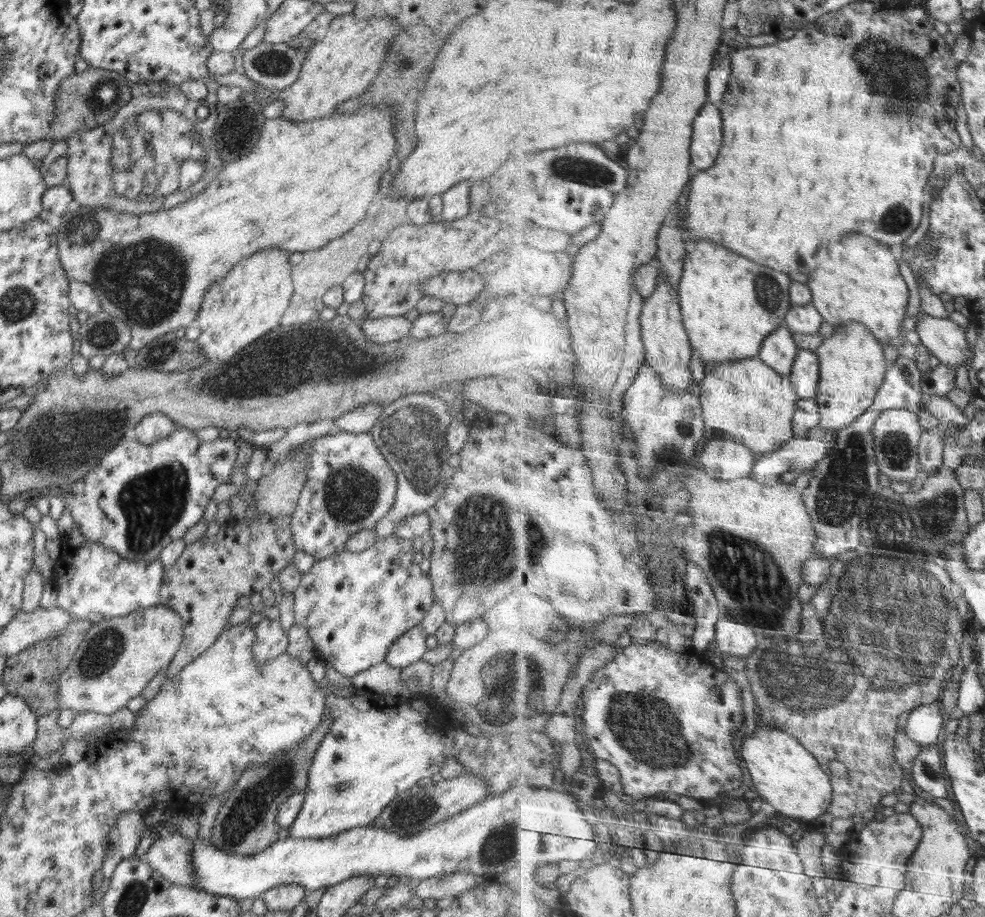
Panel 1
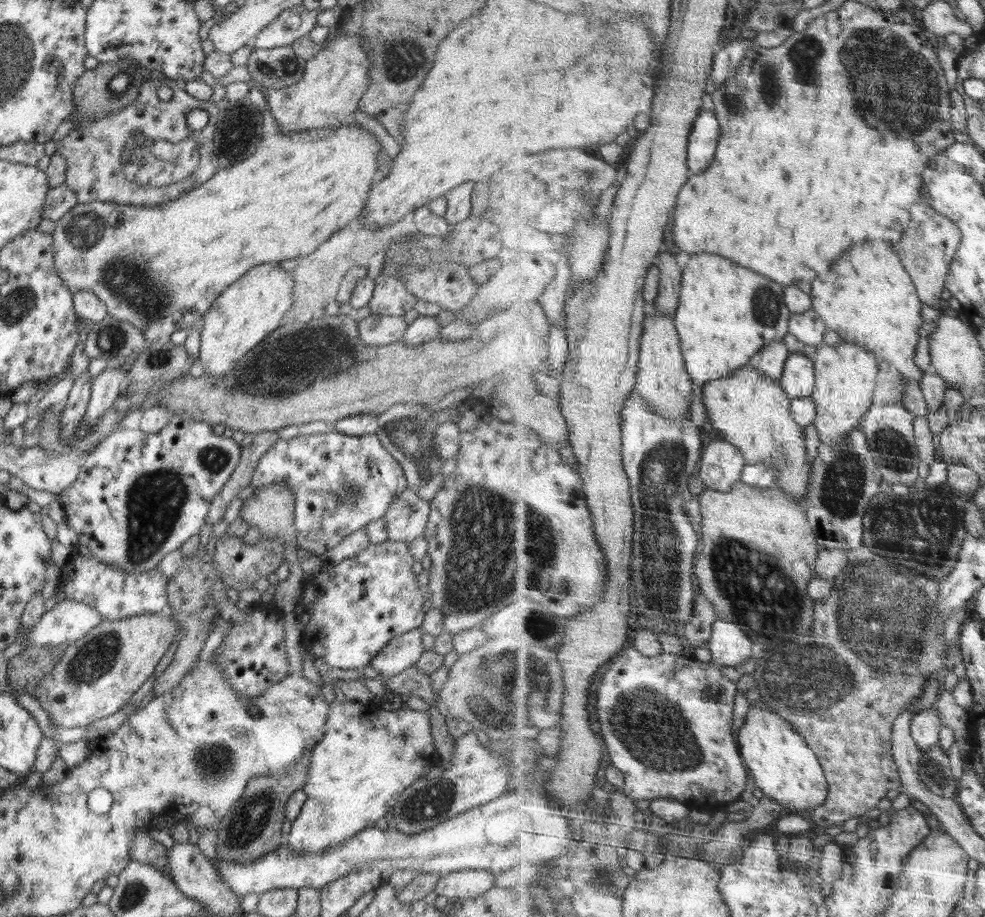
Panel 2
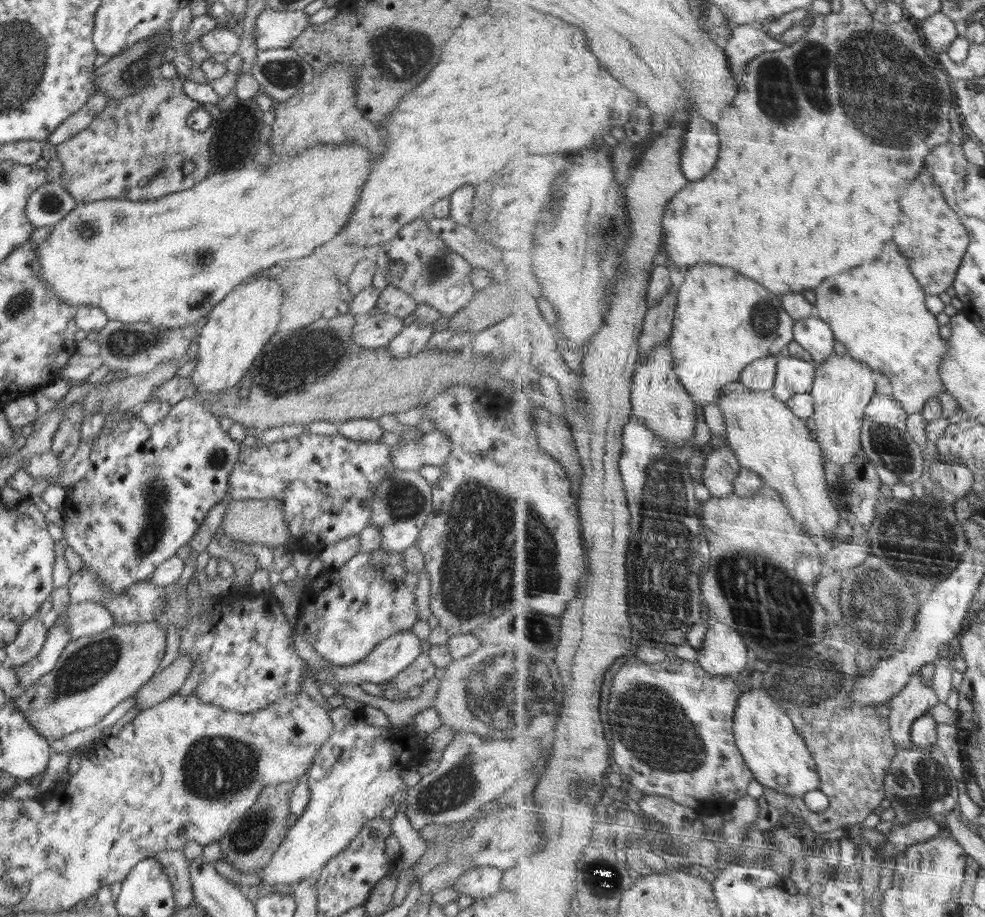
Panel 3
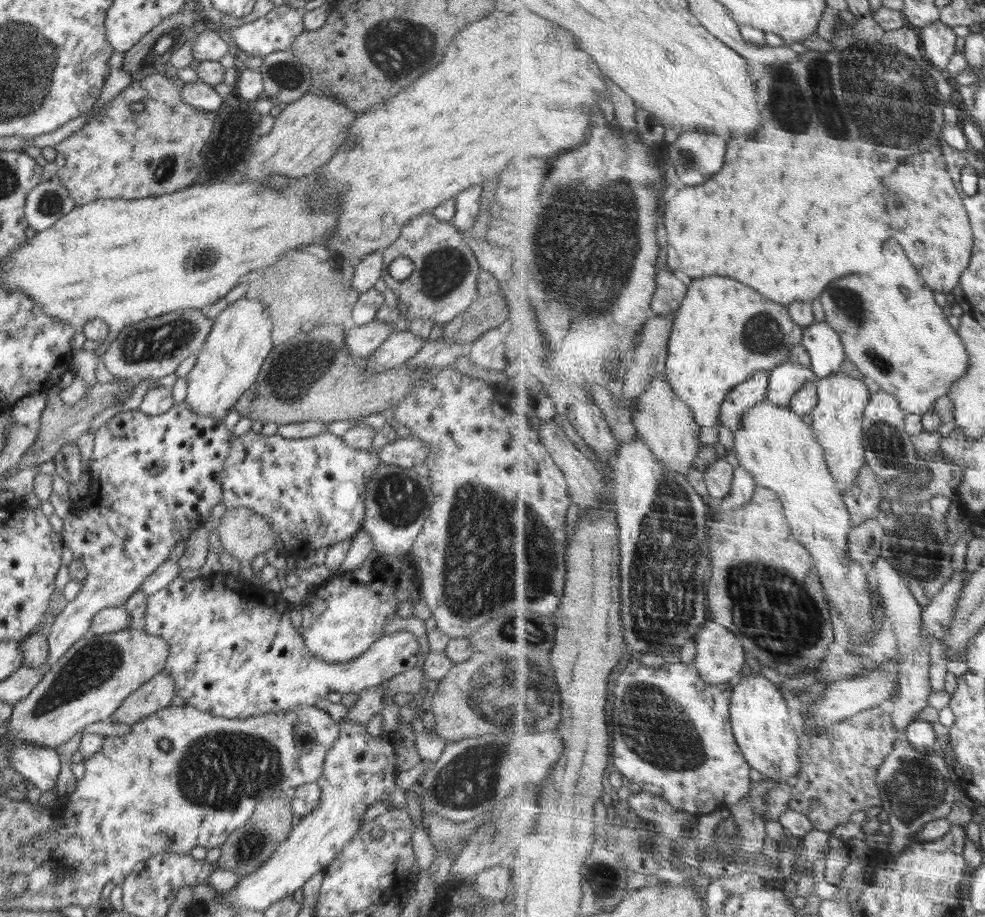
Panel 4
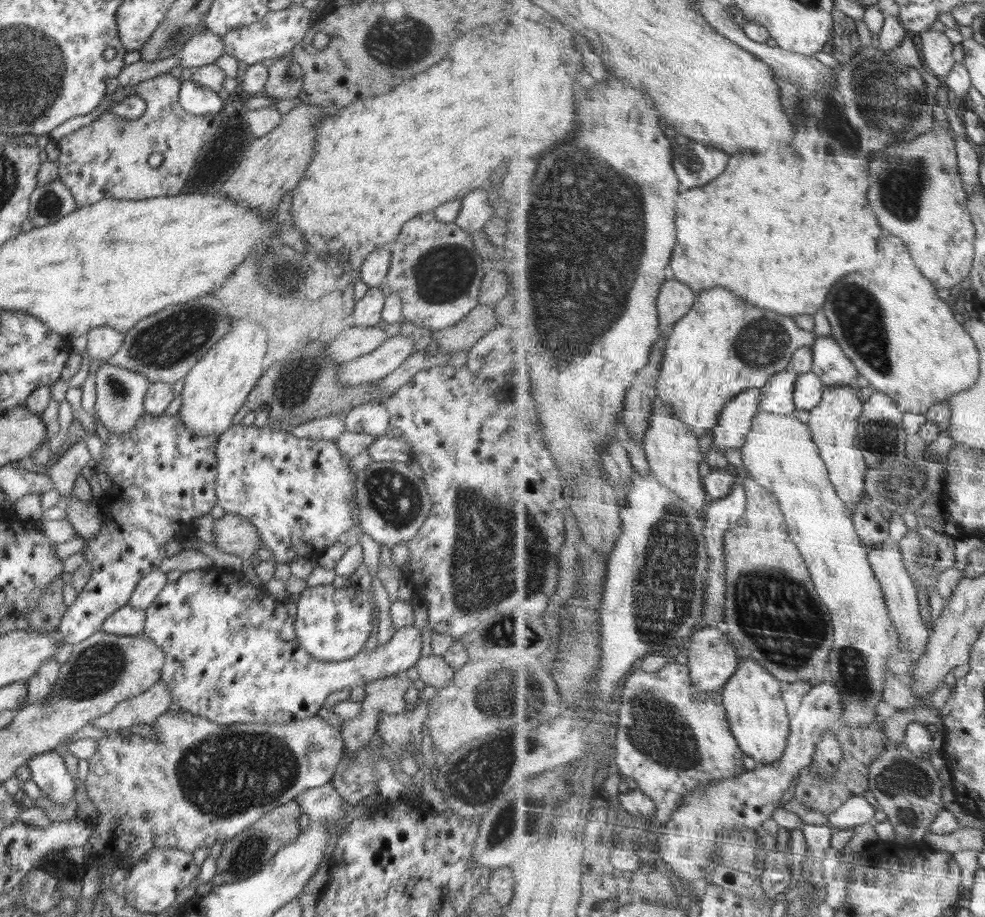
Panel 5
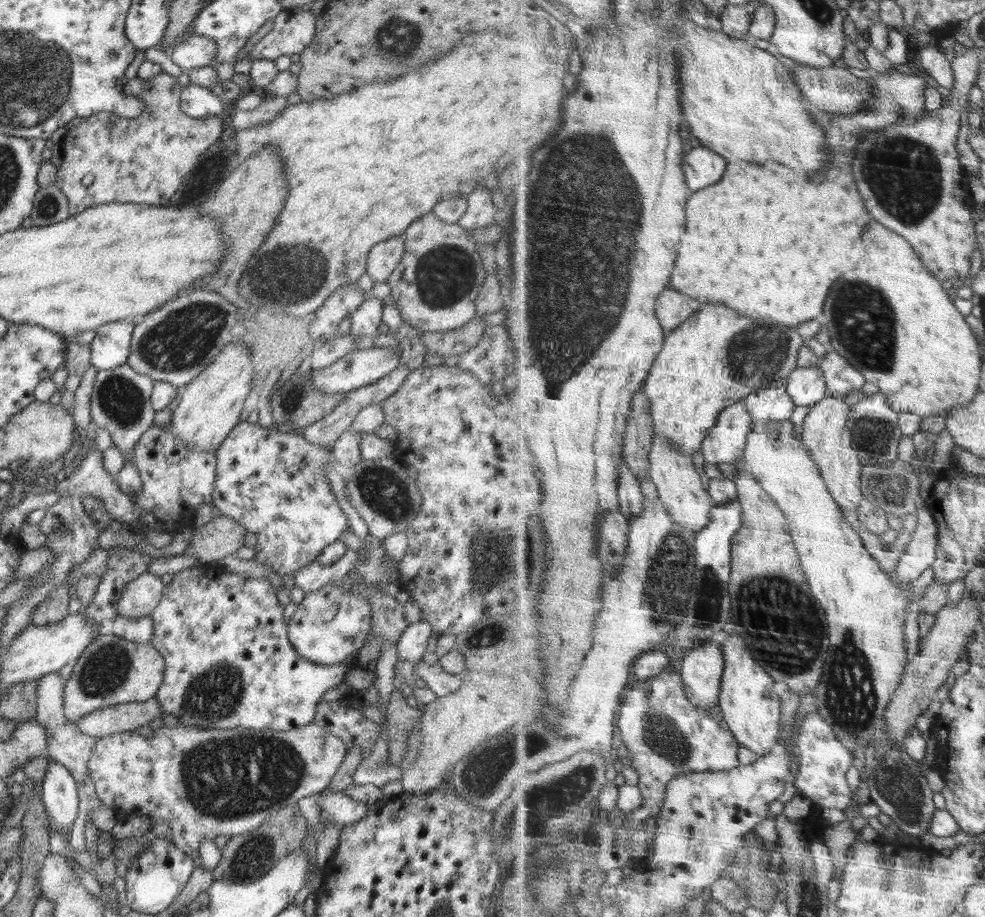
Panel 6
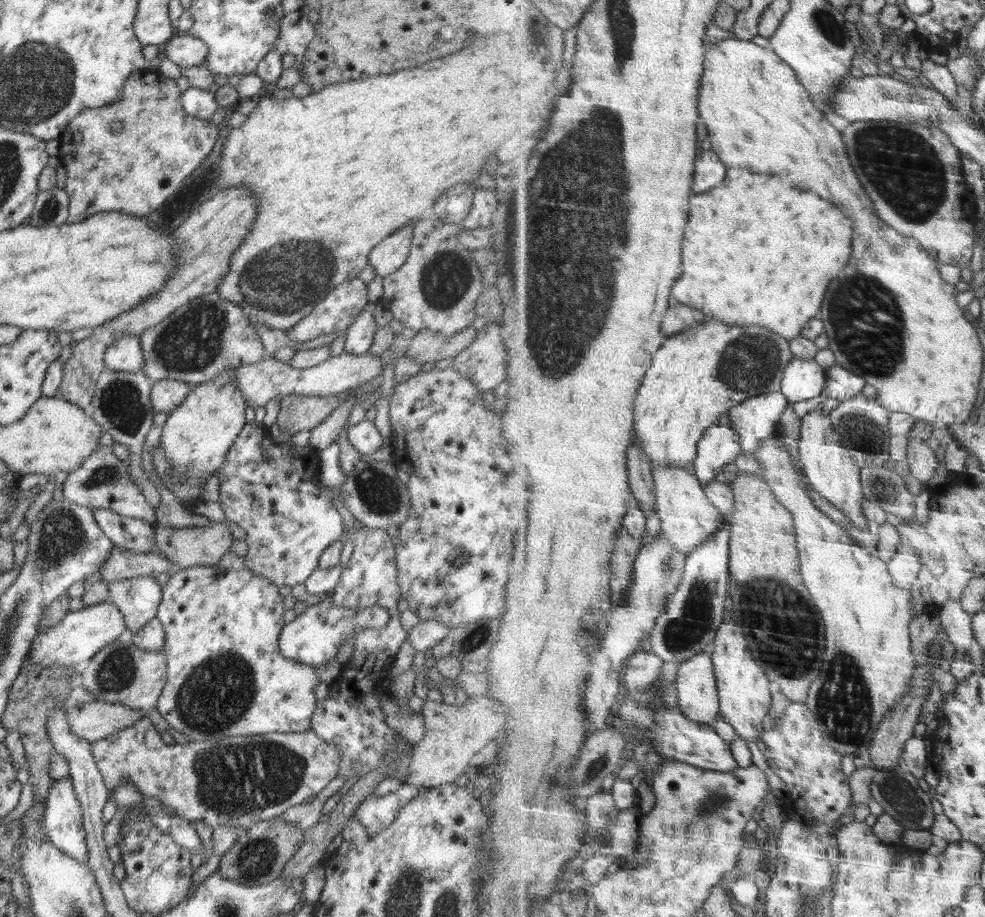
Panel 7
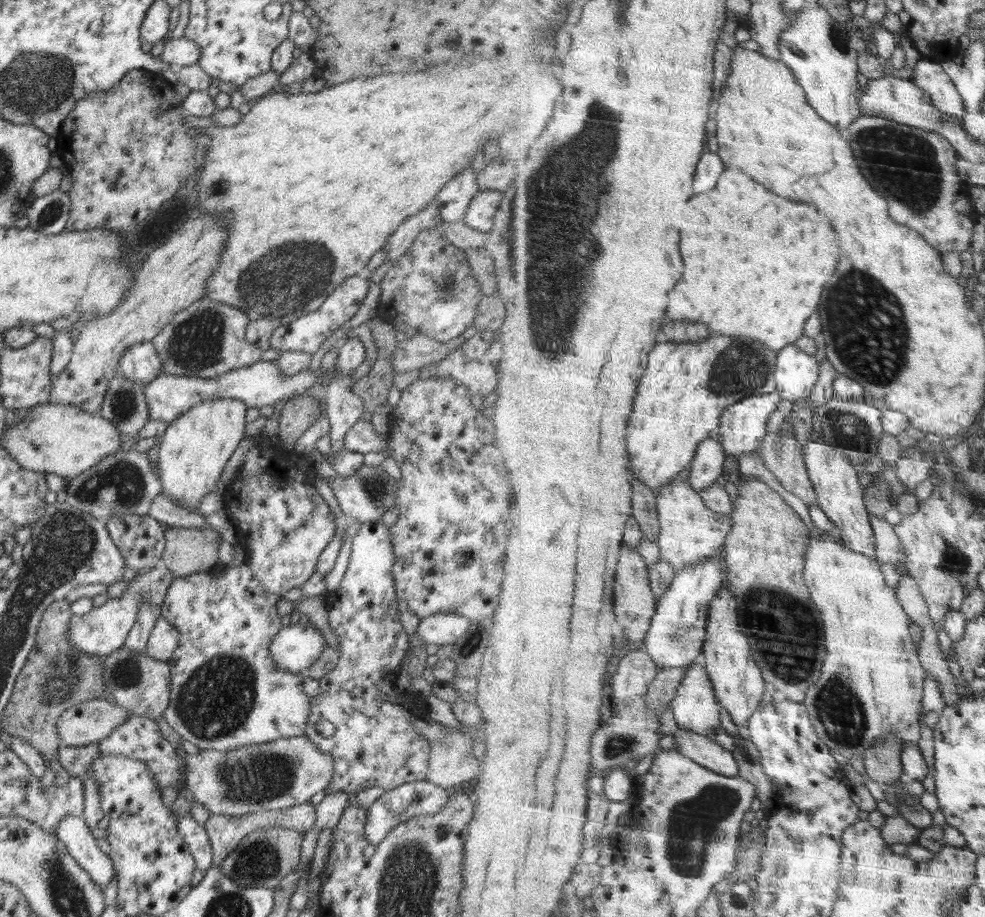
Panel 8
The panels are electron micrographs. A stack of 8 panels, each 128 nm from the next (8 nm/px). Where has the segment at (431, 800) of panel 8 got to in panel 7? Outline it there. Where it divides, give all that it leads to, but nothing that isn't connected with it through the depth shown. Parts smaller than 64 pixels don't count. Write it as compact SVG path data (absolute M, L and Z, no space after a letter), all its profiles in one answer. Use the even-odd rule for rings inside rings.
M402 782L400 788L383 797L370 796L363 800L354 810L354 817L358 819L370 836L378 835L390 822L394 822L398 810L406 806L416 794L420 794L426 787L410 785Z

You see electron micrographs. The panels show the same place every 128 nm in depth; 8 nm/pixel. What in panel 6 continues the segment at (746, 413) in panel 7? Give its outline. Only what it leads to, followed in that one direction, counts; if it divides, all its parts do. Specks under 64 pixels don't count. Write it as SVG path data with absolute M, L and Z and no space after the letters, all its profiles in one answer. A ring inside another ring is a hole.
M787 382L774 384L745 398L748 412L754 418L755 426L774 420L786 421L792 418L797 404L788 392Z

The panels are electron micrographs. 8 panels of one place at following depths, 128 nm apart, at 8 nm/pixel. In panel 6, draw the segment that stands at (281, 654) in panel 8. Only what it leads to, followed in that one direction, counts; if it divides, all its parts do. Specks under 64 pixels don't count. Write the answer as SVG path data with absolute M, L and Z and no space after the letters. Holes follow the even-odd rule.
M331 583L322 586L319 590L305 594L303 602L297 606L292 619L287 621L287 638L302 658L322 666L334 666L349 661L350 654L357 654L364 646L364 639L371 628L372 616L370 605L365 599L344 593L337 583Z

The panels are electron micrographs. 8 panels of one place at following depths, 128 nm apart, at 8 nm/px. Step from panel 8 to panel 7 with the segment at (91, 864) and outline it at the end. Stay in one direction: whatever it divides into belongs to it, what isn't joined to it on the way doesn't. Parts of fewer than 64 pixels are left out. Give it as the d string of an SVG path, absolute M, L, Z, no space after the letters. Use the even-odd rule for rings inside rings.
M56 779L45 800L45 835L62 852L86 865L88 843L83 827L83 814L71 779Z

